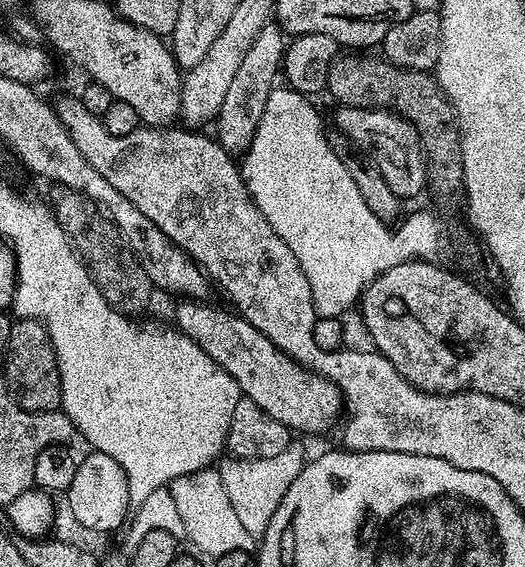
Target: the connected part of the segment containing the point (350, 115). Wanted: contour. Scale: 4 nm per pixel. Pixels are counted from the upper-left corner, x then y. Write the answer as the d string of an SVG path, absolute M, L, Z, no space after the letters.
M344 105L336 108L335 121L339 124L339 129L352 141L356 150L368 153L370 160L385 175L385 183L393 187L393 191L400 199L415 197L422 189L428 188L427 183L427 156L423 154L423 144L419 138L418 131L404 117L398 117L389 109L366 109L365 107L349 107Z

